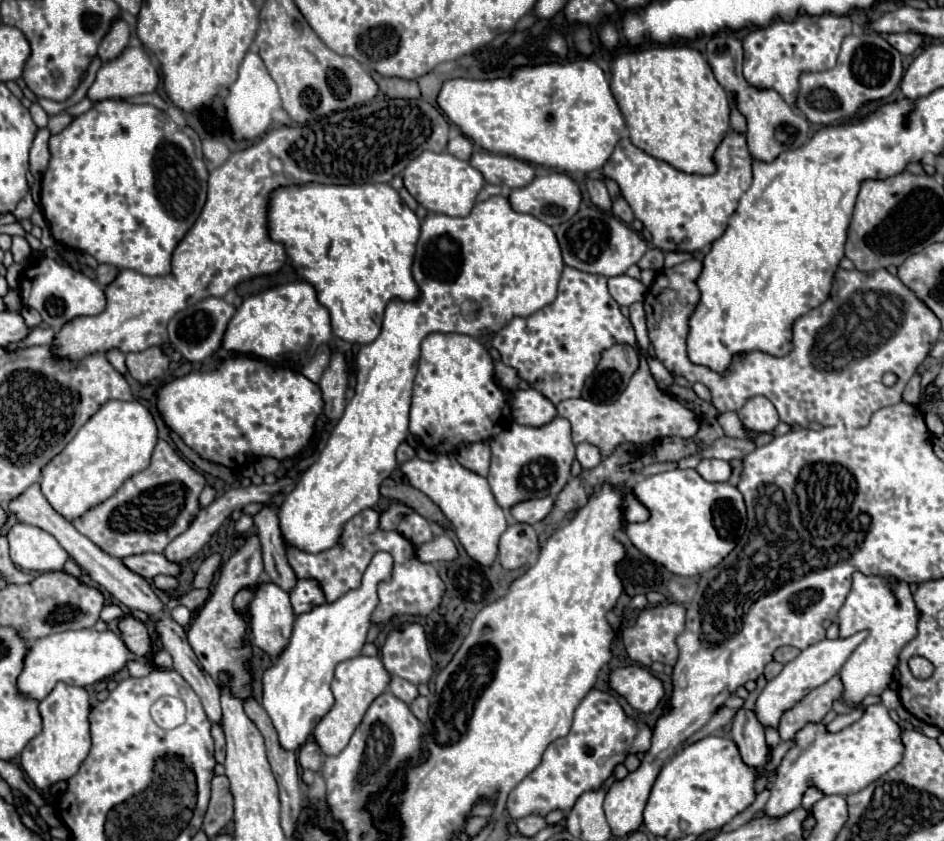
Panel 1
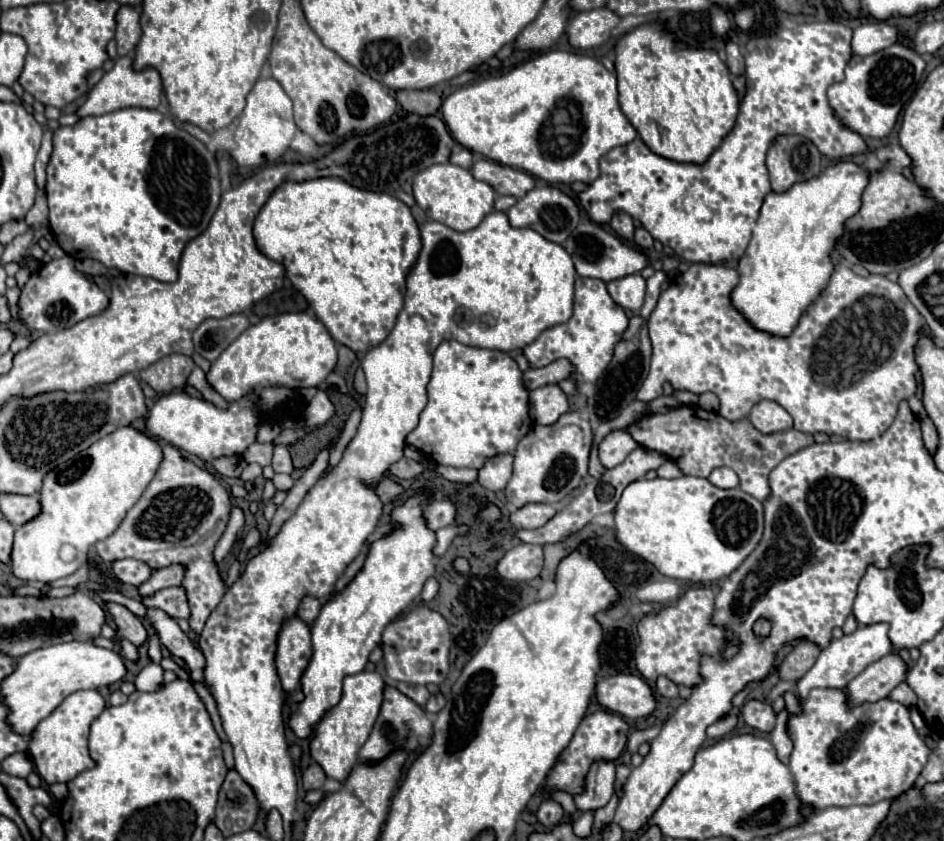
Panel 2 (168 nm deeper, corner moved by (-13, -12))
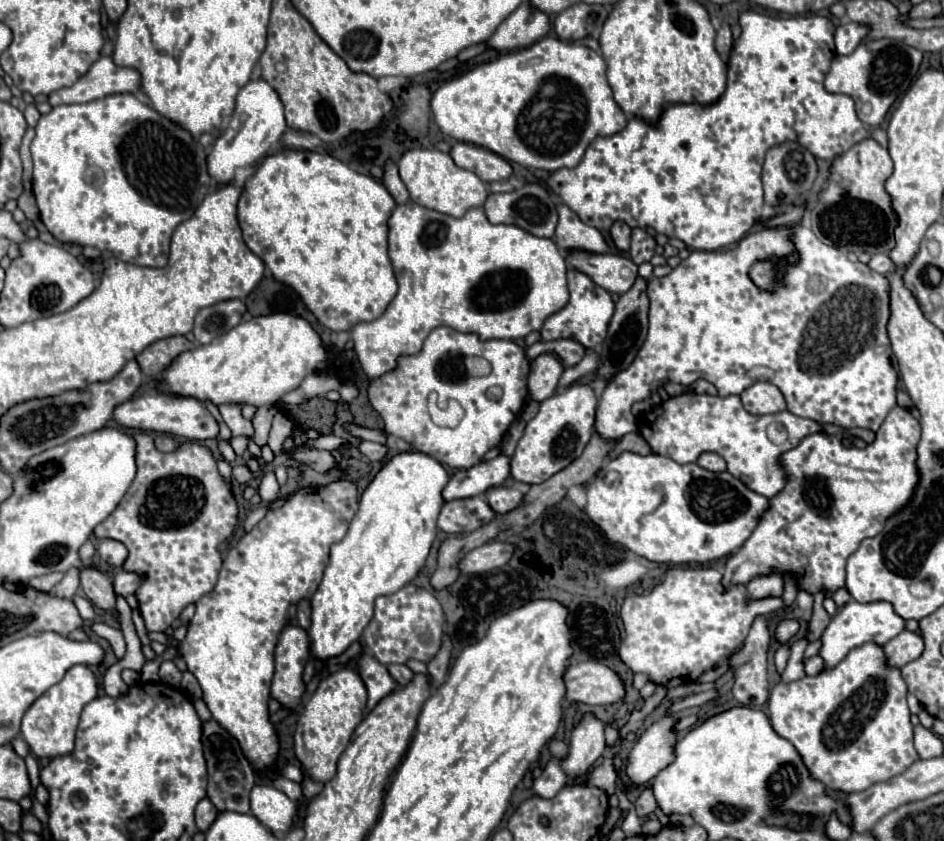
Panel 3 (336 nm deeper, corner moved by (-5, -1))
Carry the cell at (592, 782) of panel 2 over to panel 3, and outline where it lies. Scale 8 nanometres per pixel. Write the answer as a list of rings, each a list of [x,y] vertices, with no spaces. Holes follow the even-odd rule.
[[[585,716],[571,734],[569,756],[561,760],[561,768],[571,782],[579,782],[587,776],[597,758],[601,758],[603,750],[603,722],[593,716]]]

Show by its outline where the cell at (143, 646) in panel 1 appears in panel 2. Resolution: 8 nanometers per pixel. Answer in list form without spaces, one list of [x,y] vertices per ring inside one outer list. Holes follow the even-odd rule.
[[[105,603],[105,609],[113,615],[115,623],[117,623],[117,633],[121,637],[125,637],[127,641],[131,641],[133,645],[141,645],[147,639],[147,631],[141,623],[139,617],[135,617],[127,607],[117,605],[117,603]]]

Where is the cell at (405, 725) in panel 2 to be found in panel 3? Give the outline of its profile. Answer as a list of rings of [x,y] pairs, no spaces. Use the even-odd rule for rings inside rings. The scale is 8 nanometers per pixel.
[[[363,654],[359,658],[359,674],[367,686],[367,692],[369,692],[369,700],[367,700],[367,708],[365,708],[365,714],[369,714],[381,698],[385,698],[397,690],[397,682],[387,672],[387,666],[379,664],[369,654]]]

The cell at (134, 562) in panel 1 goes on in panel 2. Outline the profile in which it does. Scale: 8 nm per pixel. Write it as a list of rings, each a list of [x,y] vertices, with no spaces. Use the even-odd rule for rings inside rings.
[[[119,559],[119,561],[113,561],[111,567],[113,567],[113,575],[119,581],[135,585],[135,587],[147,581],[149,575],[153,573],[143,561],[137,561],[137,559]]]

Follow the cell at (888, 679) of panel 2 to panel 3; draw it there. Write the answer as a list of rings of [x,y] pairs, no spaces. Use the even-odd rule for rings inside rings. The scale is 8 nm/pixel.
[[[901,632],[885,644],[883,652],[889,668],[903,668],[907,662],[919,658],[923,652],[923,640],[917,632]]]

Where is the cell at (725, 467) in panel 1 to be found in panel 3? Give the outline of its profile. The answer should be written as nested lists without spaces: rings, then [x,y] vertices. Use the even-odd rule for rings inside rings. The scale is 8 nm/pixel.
[[[705,452],[699,456],[697,464],[709,472],[725,472],[727,470],[727,464],[725,460],[719,456],[719,454],[713,454],[713,452]]]

